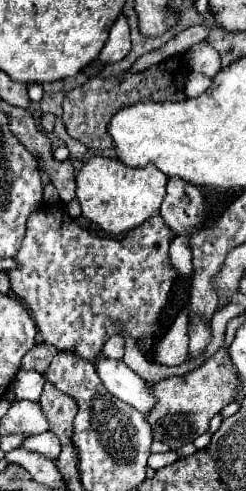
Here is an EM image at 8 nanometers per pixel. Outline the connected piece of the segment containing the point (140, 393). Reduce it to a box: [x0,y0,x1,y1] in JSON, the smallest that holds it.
[92,353,154,415]

